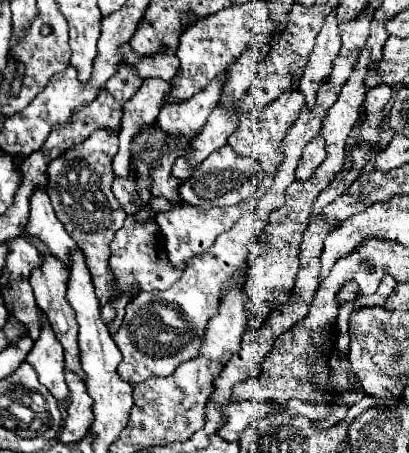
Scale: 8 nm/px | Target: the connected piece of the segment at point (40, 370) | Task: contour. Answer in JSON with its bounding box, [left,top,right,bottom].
[27,313,69,409]

